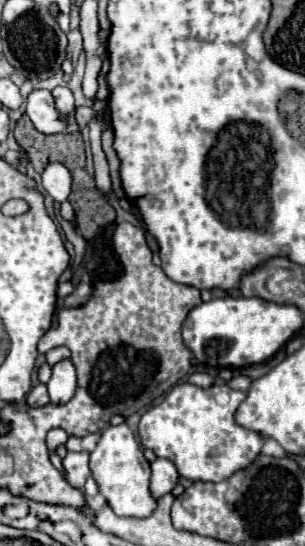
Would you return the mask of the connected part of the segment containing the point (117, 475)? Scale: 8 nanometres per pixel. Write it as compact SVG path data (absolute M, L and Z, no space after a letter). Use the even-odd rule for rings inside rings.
M126 423L108 427L102 433L96 449L90 453L90 471L116 515L150 517L152 509L156 509L156 499L150 493L150 463L144 459L142 447Z

